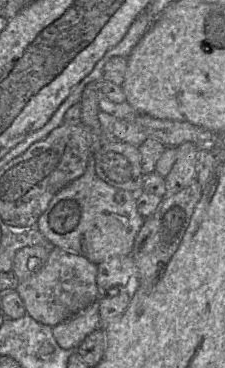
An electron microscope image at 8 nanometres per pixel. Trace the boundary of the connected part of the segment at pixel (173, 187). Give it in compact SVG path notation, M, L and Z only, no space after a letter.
M192 142L177 146L176 161L165 177L168 194L175 194L197 180L198 147Z

